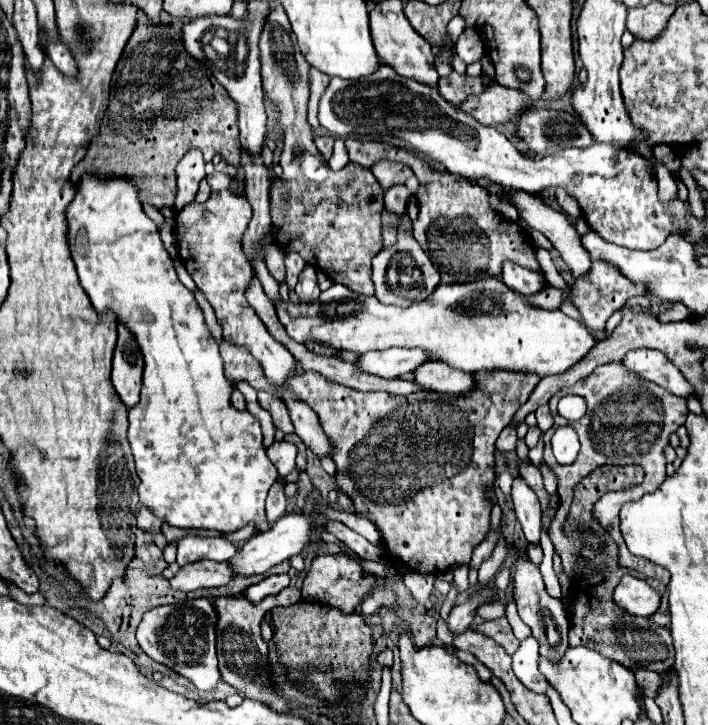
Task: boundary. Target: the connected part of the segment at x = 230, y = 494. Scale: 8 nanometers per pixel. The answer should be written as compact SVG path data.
M84 174L82 180L78 182L78 186L76 186L74 200L66 208L66 222L68 222L68 232L66 232L68 248L70 248L72 260L76 264L76 272L78 272L80 284L82 284L84 292L88 294L92 306L96 308L98 314L112 312L116 316L116 322L126 326L134 334L134 338L136 338L136 342L140 346L140 352L144 356L144 380L142 380L140 402L128 414L128 422L130 422L130 426L128 426L128 442L132 446L132 454L134 454L134 460L136 460L136 472L140 476L140 486L138 486L140 504L148 506L164 524L170 524L170 526L176 526L176 528L206 528L206 530L218 530L218 532L230 534L230 532L236 532L236 530L240 530L240 528L244 528L246 524L252 522L256 532L268 530L270 524L266 520L266 506L264 506L264 502L266 502L270 486L278 480L278 470L270 462L270 458L266 456L266 446L264 446L264 440L262 440L262 432L260 432L258 420L250 412L236 410L232 406L232 402L230 402L230 394L234 390L234 384L230 384L226 374L224 374L224 362L220 358L218 344L214 342L214 338L212 338L212 334L210 334L210 330L208 330L208 326L204 322L202 310L200 310L194 294L178 280L174 262L168 256L168 252L164 250L164 246L162 246L158 226L142 210L142 202L138 198L138 186L132 180L124 180L124 176L106 176L106 178L102 178L98 174Z

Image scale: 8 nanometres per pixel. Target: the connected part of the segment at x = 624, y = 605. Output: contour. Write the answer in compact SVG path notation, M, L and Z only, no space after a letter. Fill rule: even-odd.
M626 574L614 592L614 602L632 616L650 616L660 606L660 594L646 580Z

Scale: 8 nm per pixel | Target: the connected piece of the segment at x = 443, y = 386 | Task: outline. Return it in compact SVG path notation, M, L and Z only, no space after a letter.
M424 362L414 372L414 384L440 394L464 394L472 388L472 374L448 368L440 362Z

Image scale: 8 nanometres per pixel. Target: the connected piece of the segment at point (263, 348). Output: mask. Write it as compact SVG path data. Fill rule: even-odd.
M232 190L212 192L212 196L204 204L192 202L176 214L178 256L184 262L186 270L190 272L192 280L196 282L198 290L206 296L206 300L214 308L216 320L222 326L224 342L246 348L260 362L266 380L282 394L282 400L294 424L294 432L316 456L330 456L330 440L326 438L320 426L318 414L306 402L294 398L288 392L288 388L284 388L284 384L288 384L288 380L296 374L294 356L268 334L266 326L244 298L246 286L252 278L252 266L242 250L242 236L248 230L250 220L252 220L252 206L248 204L246 196L238 196Z

